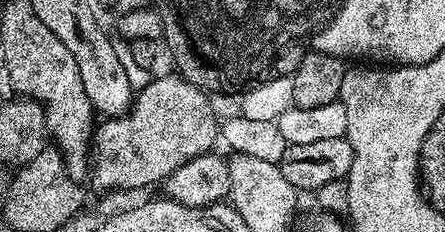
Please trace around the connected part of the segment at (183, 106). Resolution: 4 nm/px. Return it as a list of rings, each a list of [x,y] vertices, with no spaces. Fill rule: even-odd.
[[[170,71],[164,77],[154,76],[148,85],[134,94],[133,104],[120,117],[109,117],[96,124],[89,146],[89,182],[96,194],[110,193],[116,189],[148,188],[166,182],[177,167],[212,152],[221,137],[221,121],[215,118],[212,99],[206,92],[189,83],[179,73]]]

